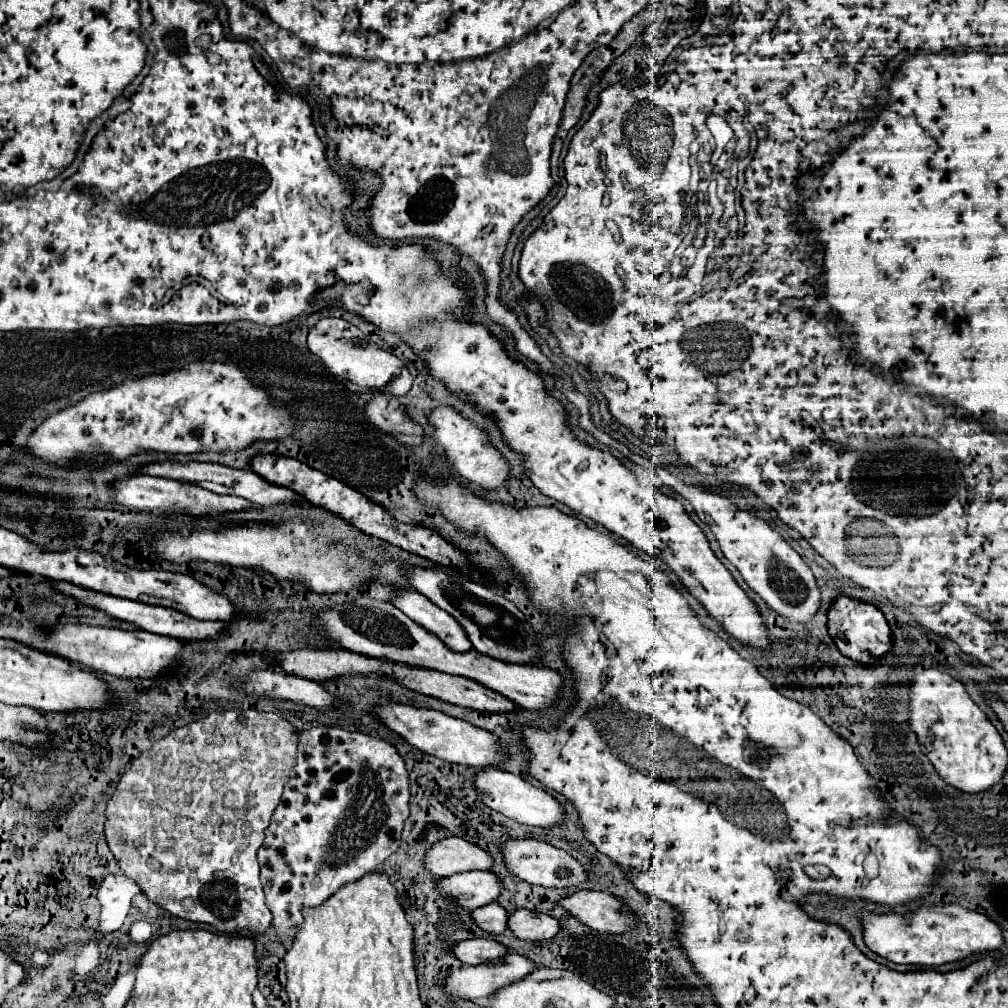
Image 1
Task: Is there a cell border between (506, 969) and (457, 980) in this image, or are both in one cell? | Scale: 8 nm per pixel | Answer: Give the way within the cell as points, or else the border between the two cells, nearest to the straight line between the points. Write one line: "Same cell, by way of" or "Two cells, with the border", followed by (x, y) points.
Same cell, by way of (481, 974)

